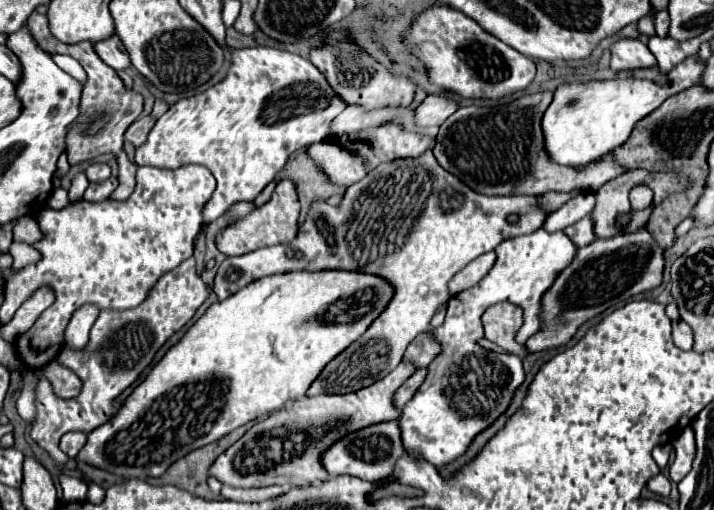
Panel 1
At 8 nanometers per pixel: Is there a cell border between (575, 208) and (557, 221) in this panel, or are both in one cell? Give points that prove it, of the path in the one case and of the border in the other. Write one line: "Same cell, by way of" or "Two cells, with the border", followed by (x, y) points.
Same cell, by way of (568, 220)

